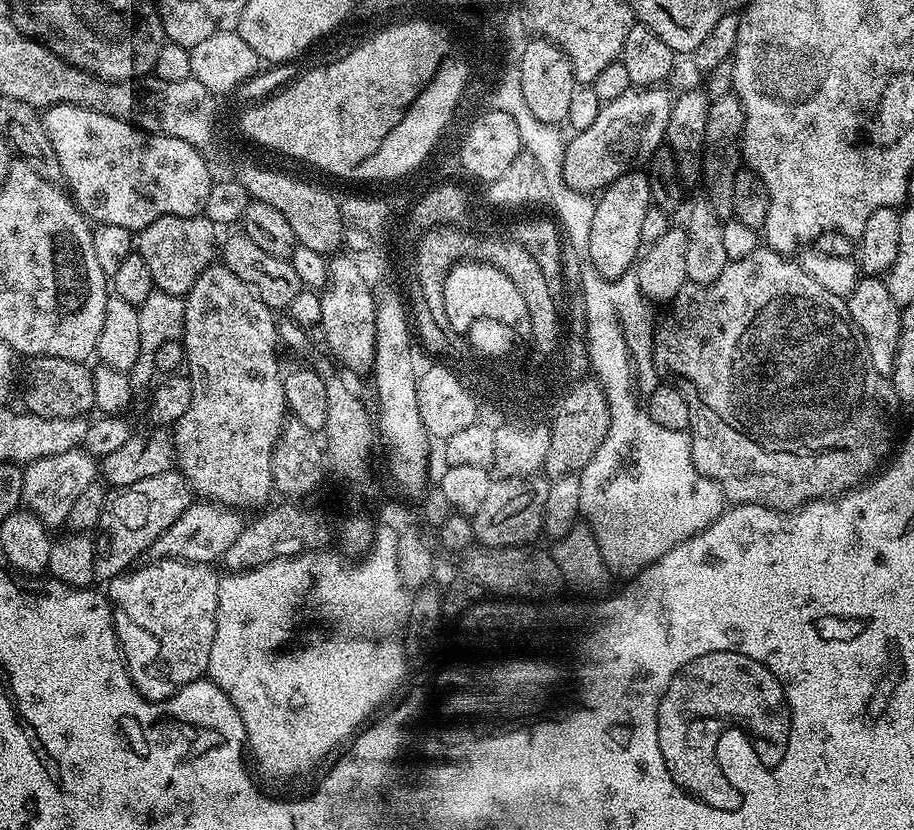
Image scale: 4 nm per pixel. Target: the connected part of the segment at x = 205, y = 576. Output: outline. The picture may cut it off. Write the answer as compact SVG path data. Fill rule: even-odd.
M157 559L135 569L131 574L120 574L107 581L108 611L114 617L114 632L133 677L173 676L176 682L187 682L201 677L208 666L212 637L212 615L217 589L217 585L212 584L212 579L213 573L203 563Z

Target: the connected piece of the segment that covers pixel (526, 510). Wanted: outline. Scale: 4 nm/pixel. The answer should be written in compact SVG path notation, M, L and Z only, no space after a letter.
M537 478L493 479L486 486L486 494L474 506L469 518L472 539L478 545L490 544L493 549L507 544L516 544L519 540L535 537L540 531L540 515L542 514L542 494L545 481Z

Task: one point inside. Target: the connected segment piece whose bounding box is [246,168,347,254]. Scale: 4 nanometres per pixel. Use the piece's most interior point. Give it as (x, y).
(317, 213)

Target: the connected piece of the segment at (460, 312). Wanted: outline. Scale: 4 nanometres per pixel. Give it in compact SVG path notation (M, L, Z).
M464 266L453 271L445 286L445 308L448 315L447 323L465 329L469 321L477 316L489 316L500 319L509 324L516 334L528 334L531 330L529 309L521 291L511 282L504 272L497 271L495 267Z

